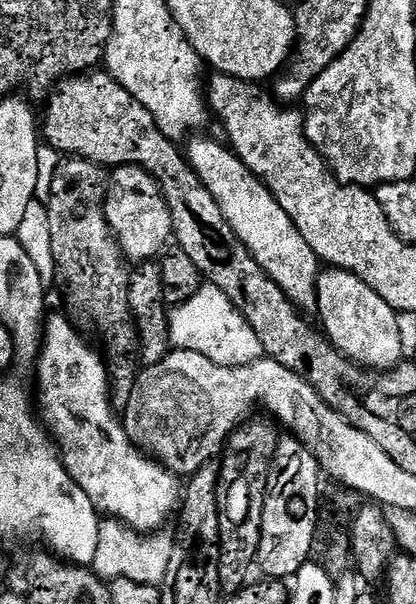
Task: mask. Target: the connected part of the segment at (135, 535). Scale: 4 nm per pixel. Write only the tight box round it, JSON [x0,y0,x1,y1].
[90,520,174,586]

